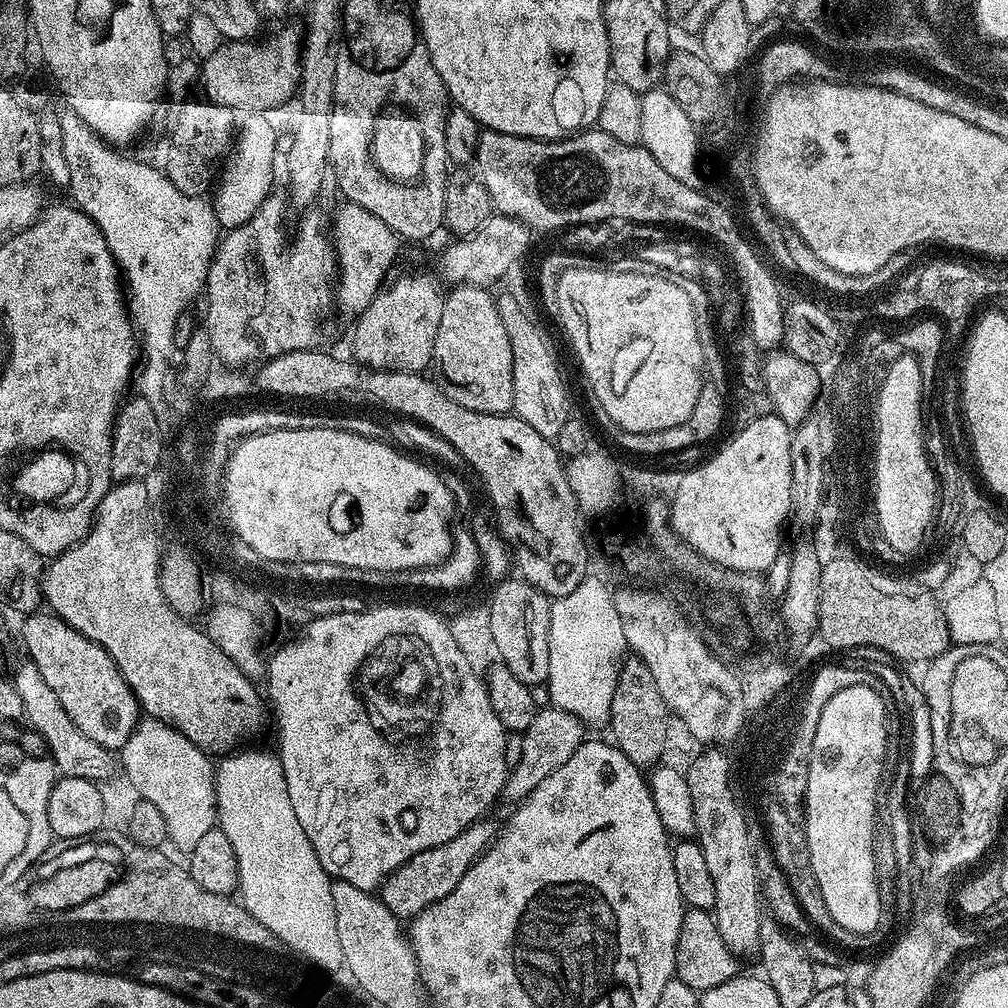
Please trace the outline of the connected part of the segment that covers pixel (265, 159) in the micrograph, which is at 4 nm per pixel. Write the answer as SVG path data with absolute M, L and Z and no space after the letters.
M252 114L245 119L248 120L245 124L243 121L239 125L238 135L234 140L234 147L231 149L230 155L223 165L222 175L214 188L214 193L216 192L214 207L221 229L227 230L242 226L242 222L250 219L258 210L258 206L262 206L262 202L266 197L273 195L272 179L276 176L276 128L267 120L268 118L264 114Z

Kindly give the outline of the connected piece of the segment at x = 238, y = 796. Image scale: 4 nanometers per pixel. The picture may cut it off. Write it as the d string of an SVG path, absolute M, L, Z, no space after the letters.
M236 750L231 754L224 754L219 757L216 769L216 822L219 828L226 834L226 838L230 840L230 846L234 846L234 854L236 855L236 865L238 866L238 874L240 882L238 885L238 896L242 901L246 911L254 914L254 918L258 918L258 922L268 924L280 936L284 936L288 943L296 945L296 948L302 952L308 953L308 956L317 963L319 967L325 964L326 967L335 968L340 962L340 947L337 943L336 928L333 924L332 915L332 898L331 886L333 881L327 872L318 862L318 856L314 854L314 846L310 846L310 838L306 838L306 830L302 830L302 826L298 823L298 818L294 814L294 806L290 806L290 794L286 794L286 778L282 774L282 766L280 765L279 755L268 752L244 752L245 750Z

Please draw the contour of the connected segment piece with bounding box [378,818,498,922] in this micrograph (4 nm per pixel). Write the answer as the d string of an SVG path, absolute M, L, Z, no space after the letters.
M488 819L476 820L450 842L442 842L442 846L434 846L430 850L422 850L414 854L414 858L402 862L402 866L395 868L378 889L378 896L386 909L390 910L390 914L401 922L408 922L422 914L422 910L434 906L434 902L446 898L446 894L450 894L450 890L454 890L454 886L462 882L462 874L470 870L473 862L482 856L496 839L498 824Z

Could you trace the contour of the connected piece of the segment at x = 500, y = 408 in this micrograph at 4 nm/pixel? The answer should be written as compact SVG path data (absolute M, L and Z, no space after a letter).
M462 284L444 296L431 367L436 368L440 387L454 398L454 402L486 414L512 412L514 370L510 338L506 338L506 326L502 326L502 318L489 289Z

